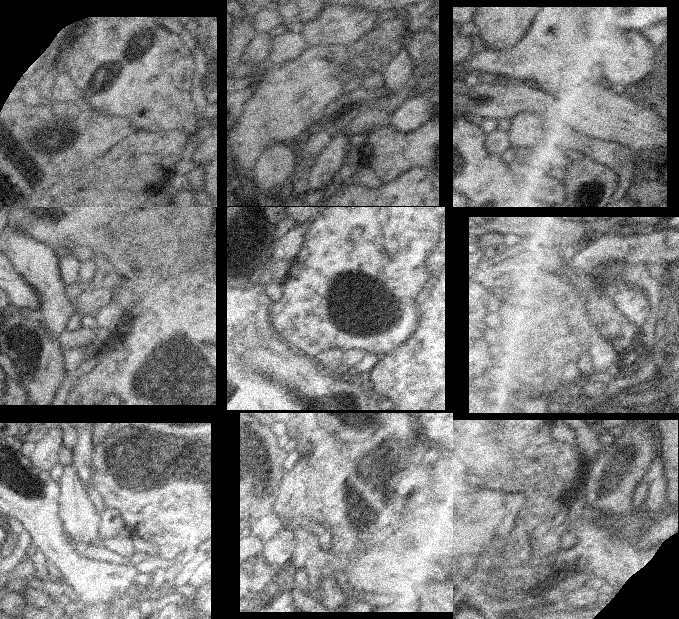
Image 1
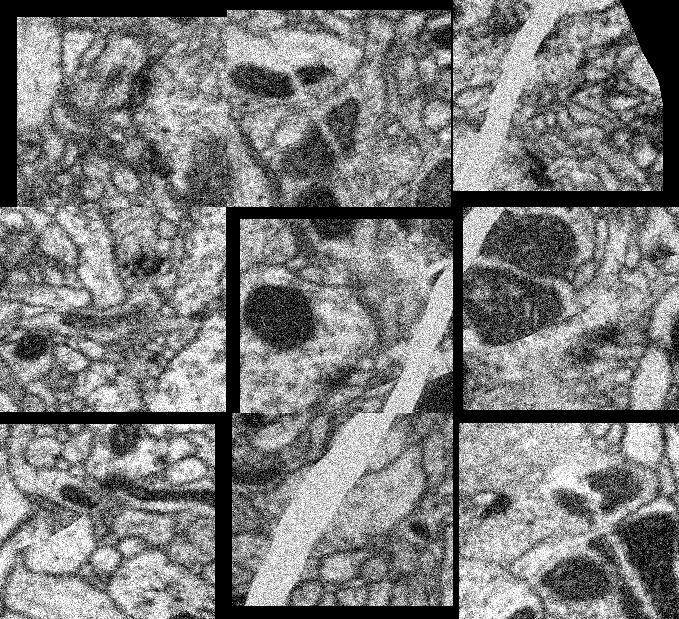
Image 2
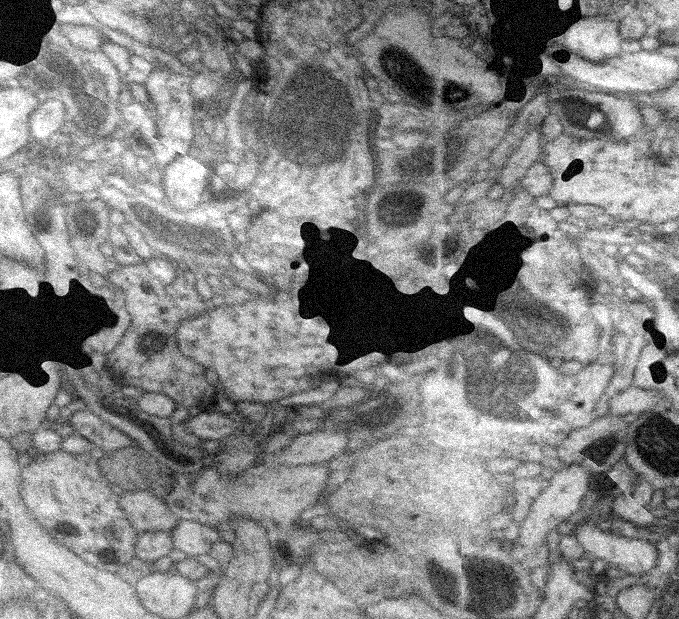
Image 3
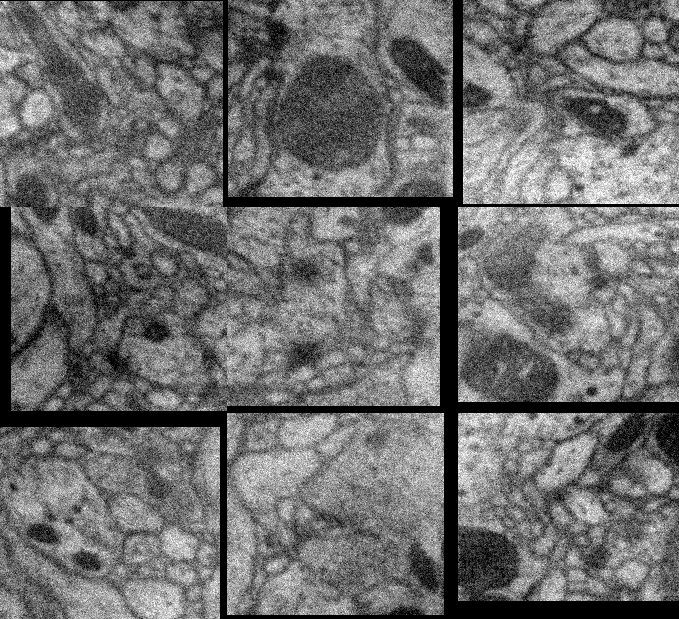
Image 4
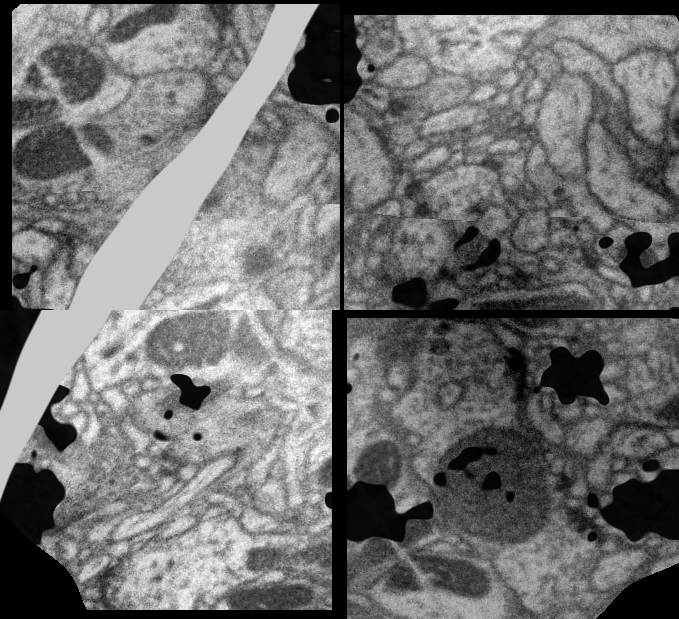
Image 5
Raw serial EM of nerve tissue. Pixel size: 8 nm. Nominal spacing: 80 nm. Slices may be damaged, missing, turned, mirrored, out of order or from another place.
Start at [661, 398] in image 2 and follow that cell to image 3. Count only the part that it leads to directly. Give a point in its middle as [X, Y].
[565, 497]

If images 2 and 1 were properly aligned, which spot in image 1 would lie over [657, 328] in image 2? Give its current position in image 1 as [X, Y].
[56, 369]

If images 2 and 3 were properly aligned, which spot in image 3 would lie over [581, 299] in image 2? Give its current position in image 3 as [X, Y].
[547, 392]

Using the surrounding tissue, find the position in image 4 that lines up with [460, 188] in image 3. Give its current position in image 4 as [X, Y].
[482, 194]

